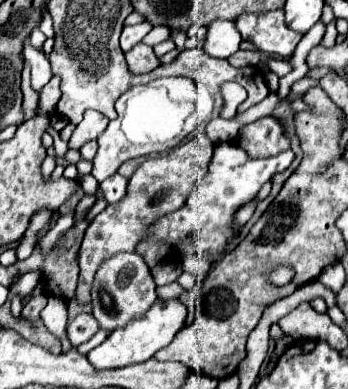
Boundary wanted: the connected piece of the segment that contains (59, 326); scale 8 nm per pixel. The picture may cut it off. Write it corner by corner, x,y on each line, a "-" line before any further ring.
49,296
49,304
41,310
41,320
47,330
61,340
62,352
68,352
72,346
66,336
67,304
57,296

